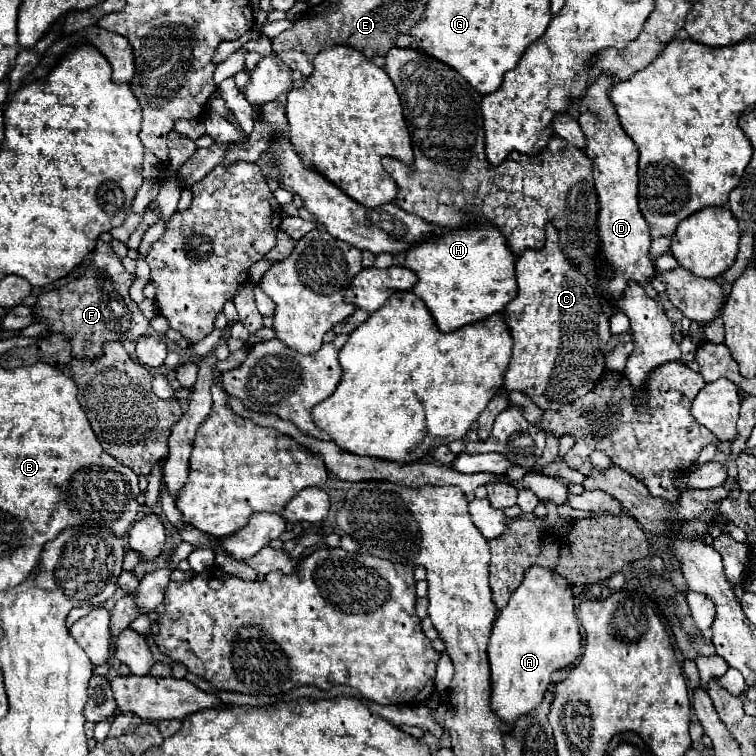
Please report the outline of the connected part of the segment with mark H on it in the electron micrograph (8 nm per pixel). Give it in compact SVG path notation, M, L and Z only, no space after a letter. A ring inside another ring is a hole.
M487 220L443 230L443 234L423 236L407 250L405 266L417 272L419 280L413 292L427 304L443 332L501 312L517 294L515 254L509 250L507 240L495 224L491 226Z

